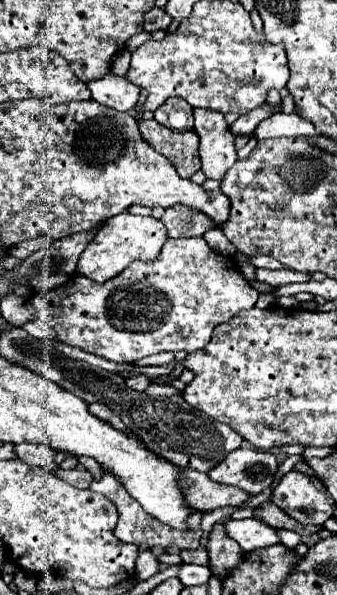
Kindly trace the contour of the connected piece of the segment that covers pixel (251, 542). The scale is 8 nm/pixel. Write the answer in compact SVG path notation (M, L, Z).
M254 517L242 519L242 521L228 519L224 527L226 527L228 537L232 537L242 547L244 553L282 543L276 529L272 529L270 525L266 525L266 523L262 523L260 519L254 519Z

